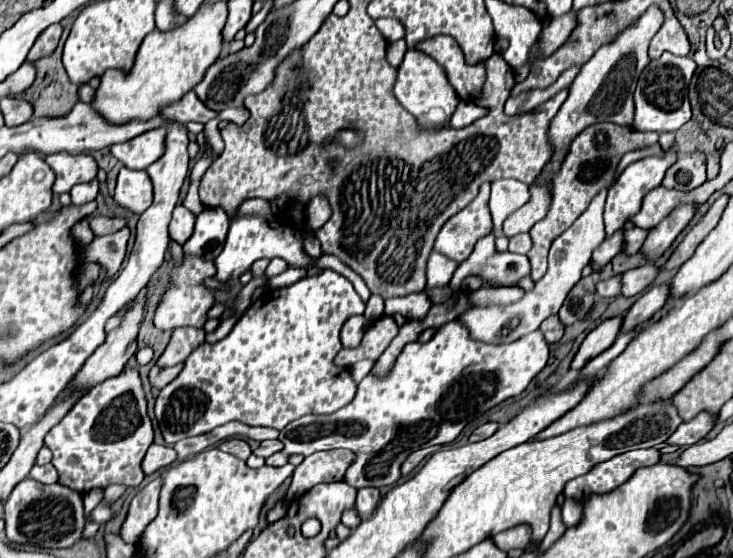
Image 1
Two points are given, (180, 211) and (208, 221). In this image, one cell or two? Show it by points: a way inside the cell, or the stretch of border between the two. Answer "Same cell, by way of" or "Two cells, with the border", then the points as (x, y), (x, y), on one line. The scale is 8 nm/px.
Two cells, with the border (182, 245), (192, 236), (192, 233), (194, 232), (196, 216)

